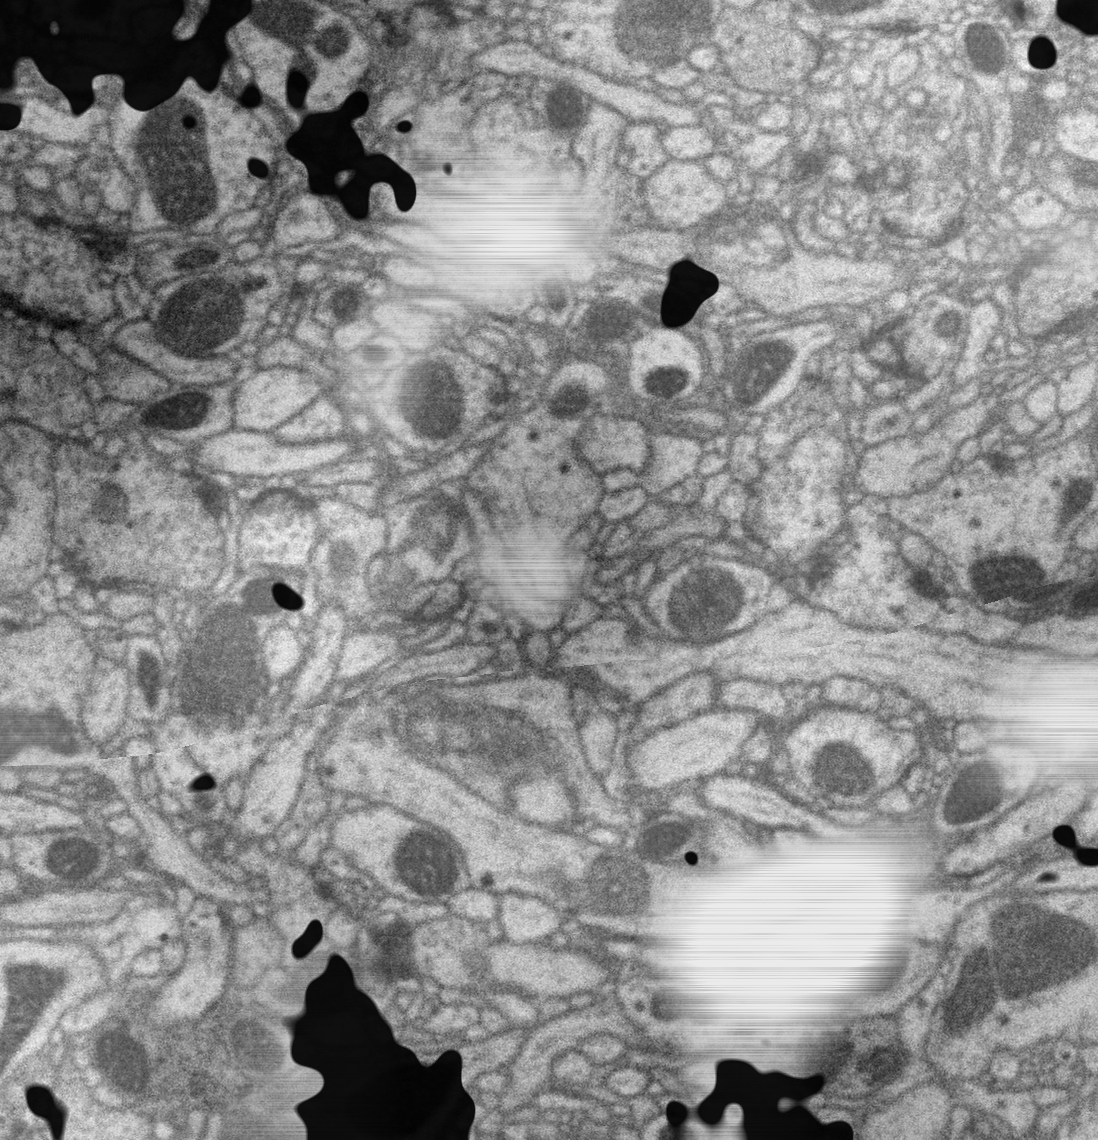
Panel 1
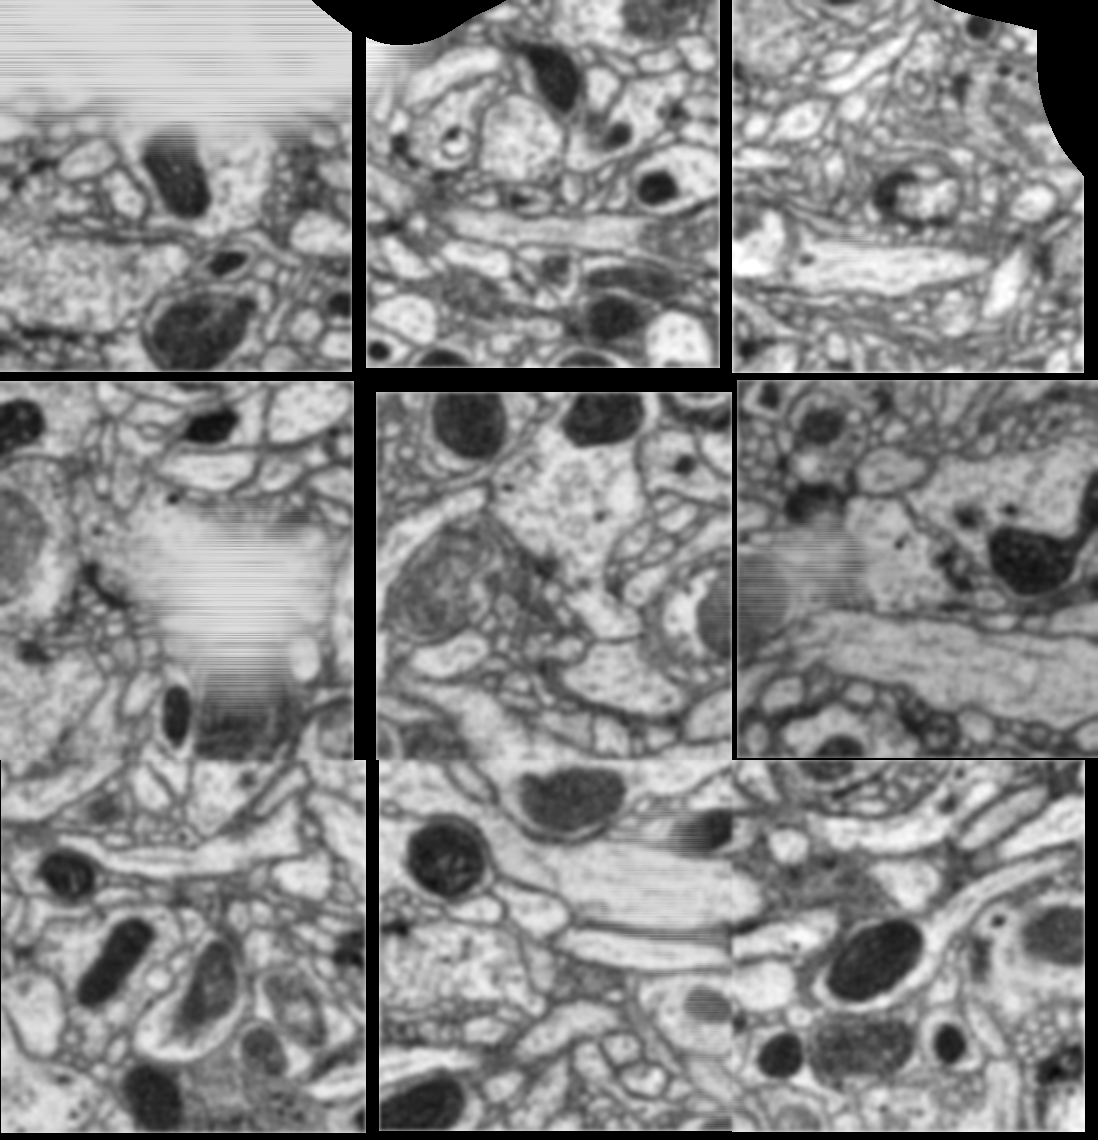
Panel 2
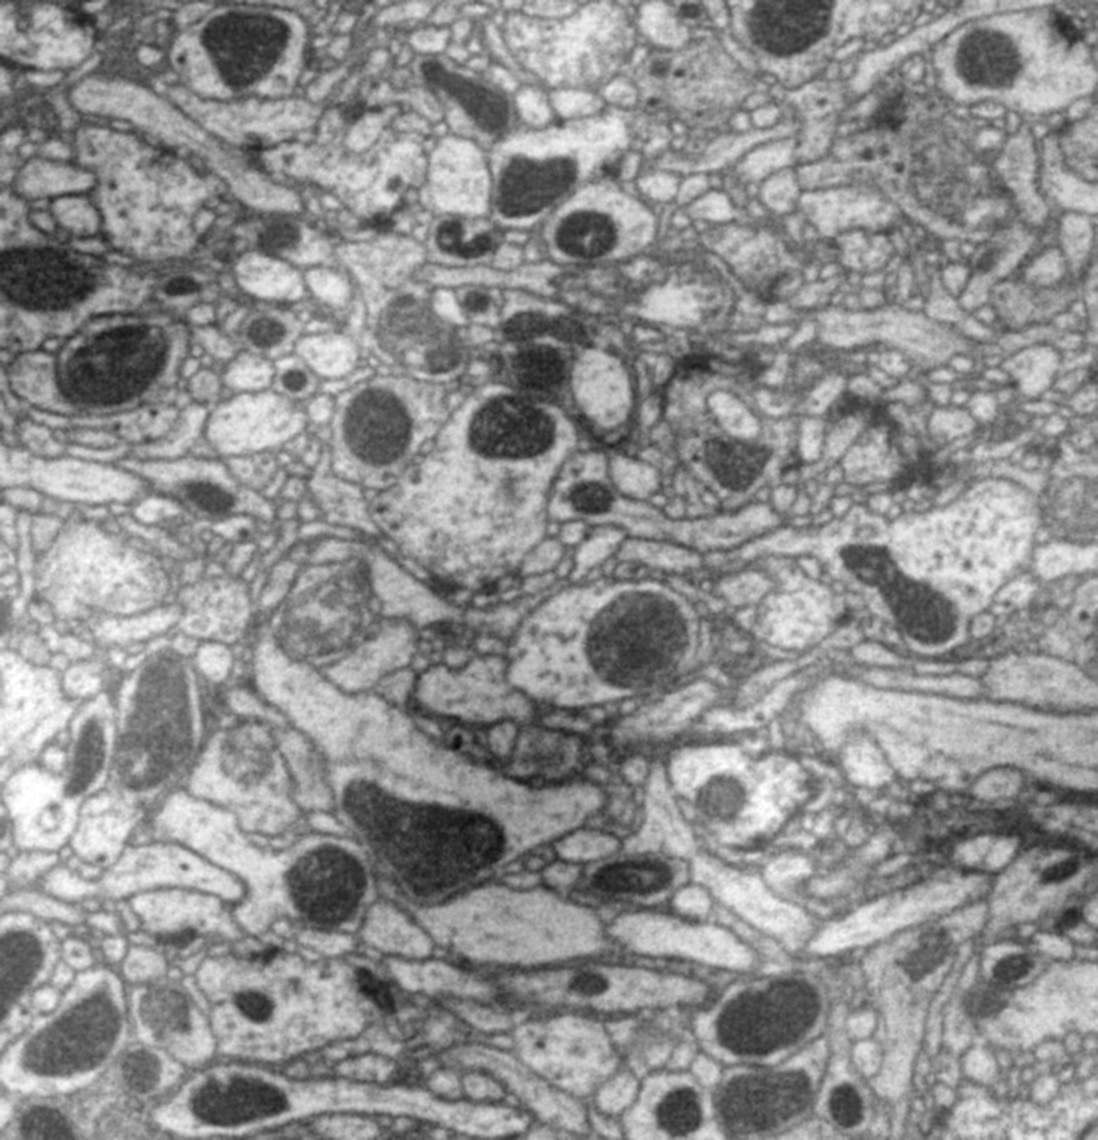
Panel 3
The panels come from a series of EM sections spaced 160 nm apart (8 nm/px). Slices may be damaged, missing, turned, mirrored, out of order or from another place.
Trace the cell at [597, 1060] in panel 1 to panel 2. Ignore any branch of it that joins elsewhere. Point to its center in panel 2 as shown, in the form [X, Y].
[621, 1048]

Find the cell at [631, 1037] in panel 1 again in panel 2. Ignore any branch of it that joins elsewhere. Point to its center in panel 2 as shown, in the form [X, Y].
[547, 1096]

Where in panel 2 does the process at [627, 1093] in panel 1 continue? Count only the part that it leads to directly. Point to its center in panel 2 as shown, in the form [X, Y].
[647, 1080]

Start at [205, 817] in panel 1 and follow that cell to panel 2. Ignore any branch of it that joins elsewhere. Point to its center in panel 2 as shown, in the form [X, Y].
[166, 760]

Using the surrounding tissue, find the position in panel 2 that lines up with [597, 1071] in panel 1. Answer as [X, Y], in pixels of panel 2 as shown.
[631, 1076]

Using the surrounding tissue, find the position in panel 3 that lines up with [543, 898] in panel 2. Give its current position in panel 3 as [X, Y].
[425, 942]

